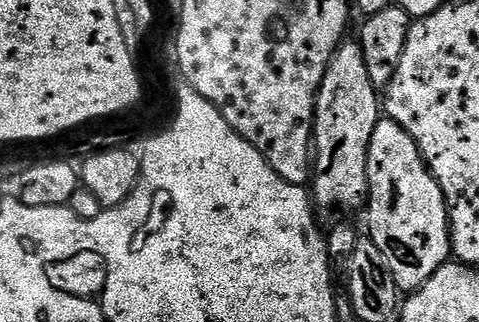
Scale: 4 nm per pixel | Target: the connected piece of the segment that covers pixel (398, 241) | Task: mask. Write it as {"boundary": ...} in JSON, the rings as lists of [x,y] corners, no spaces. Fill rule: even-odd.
{"boundary":[[[389,120],[378,121],[372,132],[366,171],[370,185],[368,237],[384,252],[384,260],[388,260],[388,268],[392,268],[399,291],[419,290],[452,258],[450,217],[440,184],[430,174],[412,136],[408,136],[400,124]]]}

